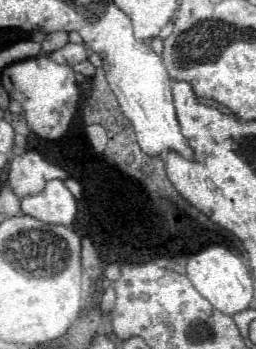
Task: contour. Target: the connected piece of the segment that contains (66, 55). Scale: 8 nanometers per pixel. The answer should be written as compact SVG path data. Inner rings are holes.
M70 42L70 44L66 44L64 48L52 52L50 58L52 58L54 62L58 62L58 64L74 66L74 64L84 62L84 60L88 58L88 54L86 54L86 48L84 48L82 44L72 44L72 42Z

